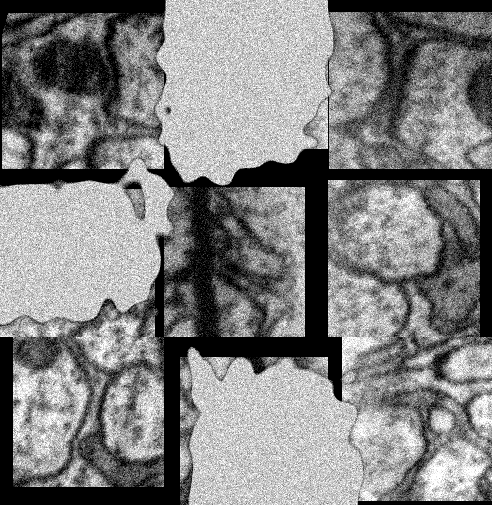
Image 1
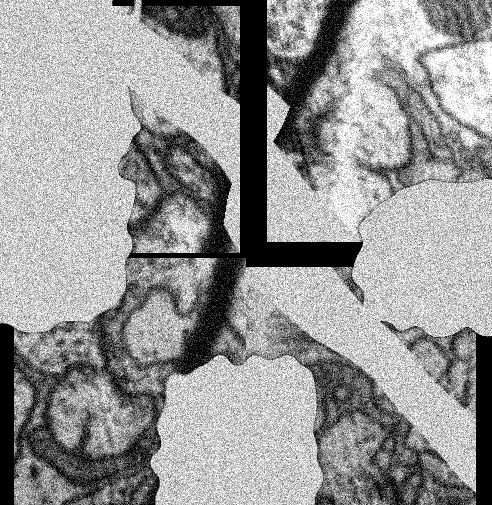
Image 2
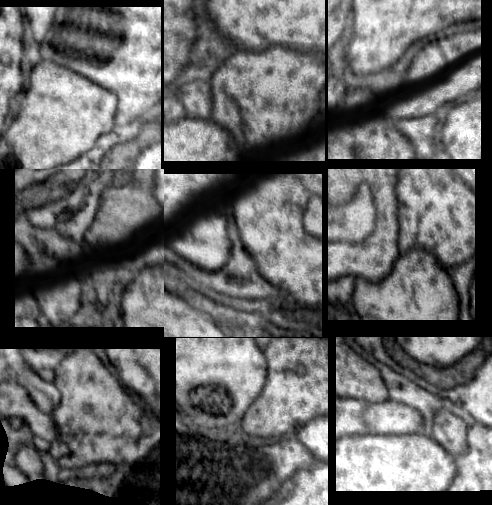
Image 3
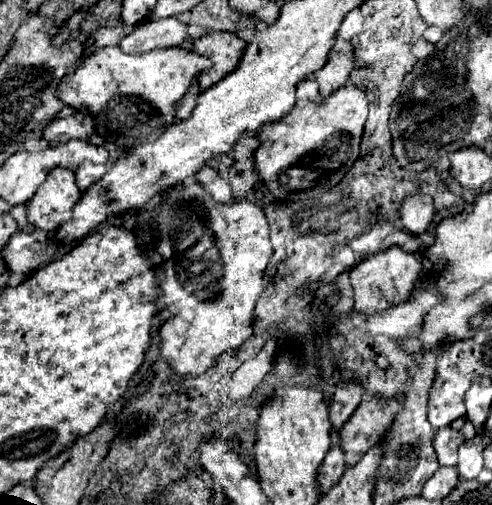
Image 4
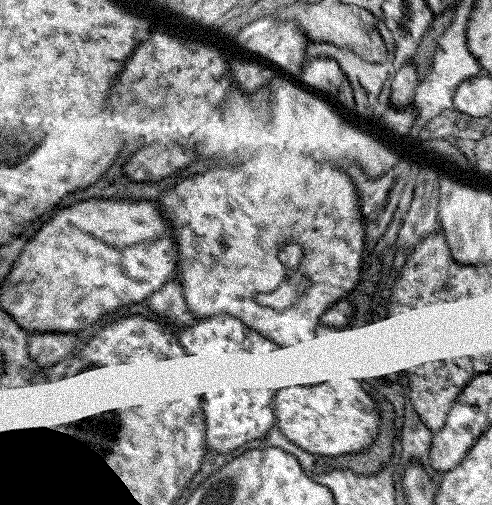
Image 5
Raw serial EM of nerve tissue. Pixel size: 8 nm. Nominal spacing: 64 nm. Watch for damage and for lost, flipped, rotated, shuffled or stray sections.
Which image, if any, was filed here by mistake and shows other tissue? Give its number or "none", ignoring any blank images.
4

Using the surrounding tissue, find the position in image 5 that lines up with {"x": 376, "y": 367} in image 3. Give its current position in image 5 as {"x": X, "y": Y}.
{"x": 410, "y": 408}

